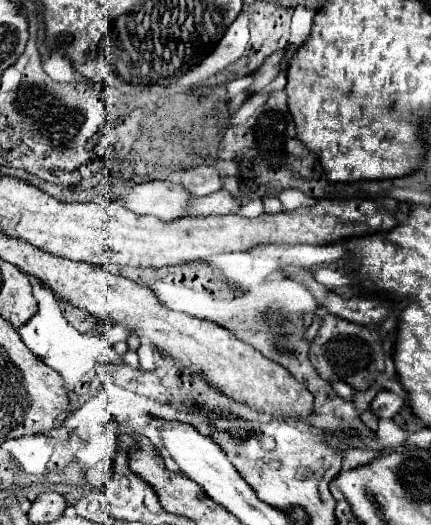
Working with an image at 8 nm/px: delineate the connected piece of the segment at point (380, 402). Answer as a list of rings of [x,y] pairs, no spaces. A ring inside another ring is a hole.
[[[380,391],[370,403],[370,411],[380,419],[392,419],[402,409],[402,405],[404,401],[400,395],[390,393],[390,391]]]

